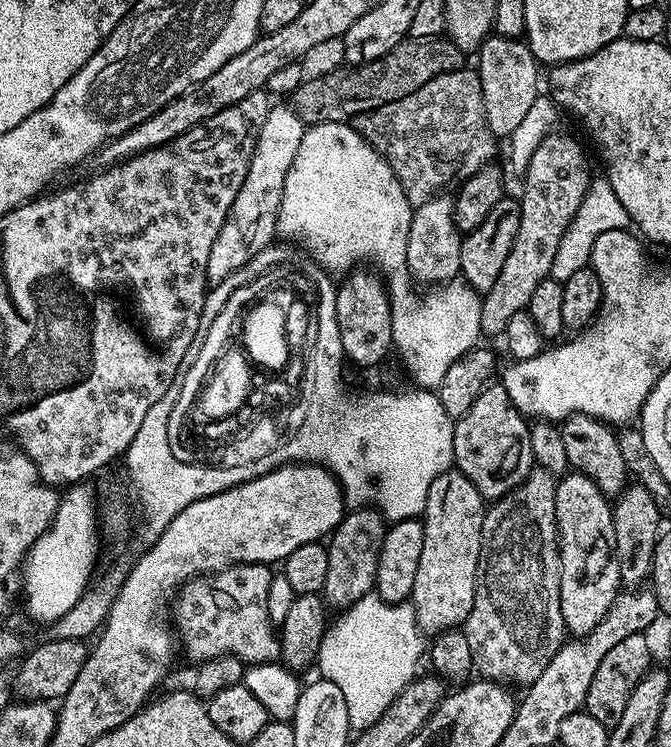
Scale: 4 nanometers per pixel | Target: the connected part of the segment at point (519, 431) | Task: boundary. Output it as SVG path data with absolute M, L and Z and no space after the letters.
M492 382L479 394L464 416L452 429L452 458L455 467L478 490L485 501L495 502L525 480L534 467L532 447L528 441L529 423L512 405L503 383Z

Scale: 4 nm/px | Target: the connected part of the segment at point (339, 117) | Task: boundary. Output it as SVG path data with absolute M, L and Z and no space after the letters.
M406 38L398 46L394 46L394 50L390 50L376 60L366 60L363 64L336 68L333 72L326 73L325 76L314 77L313 80L306 81L307 79L305 79L299 85L301 88L295 89L297 92L292 98L292 104L296 109L298 118L302 118L305 126L348 122L353 116L363 112L372 112L375 108L381 108L387 104L396 104L402 98L423 90L426 85L431 84L432 79L436 76L443 76L446 72L461 71L465 67L464 60L466 60L465 53L461 52L458 45L453 44L451 39L413 40Z

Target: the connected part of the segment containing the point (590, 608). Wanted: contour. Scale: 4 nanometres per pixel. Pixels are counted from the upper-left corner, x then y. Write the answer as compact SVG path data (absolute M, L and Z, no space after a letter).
M575 470L559 477L556 486L556 523L560 549L560 605L565 629L573 637L585 636L602 620L622 591L620 571L614 555L614 522L609 497L588 476Z

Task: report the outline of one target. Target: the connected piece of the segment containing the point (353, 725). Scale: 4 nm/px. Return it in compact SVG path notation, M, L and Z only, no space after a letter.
M369 594L343 615L342 622L323 633L318 651L319 675L342 692L349 729L363 730L378 722L400 692L417 678L416 667L420 655L426 652L426 640L416 621L416 609L408 602L391 604Z

